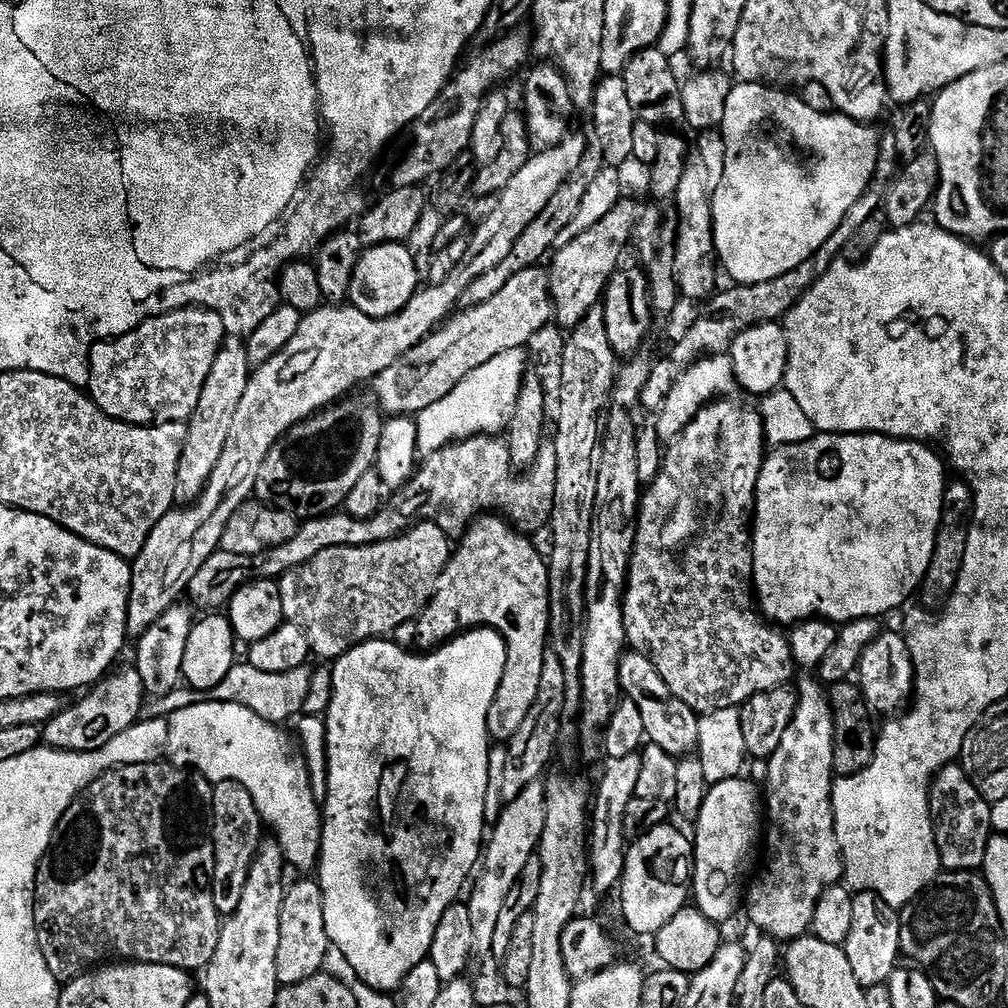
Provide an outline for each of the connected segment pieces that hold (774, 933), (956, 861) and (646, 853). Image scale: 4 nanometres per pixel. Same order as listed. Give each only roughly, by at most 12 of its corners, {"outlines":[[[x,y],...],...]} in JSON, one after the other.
{"outlines":[[[819,679],[767,757],[748,916],[780,942],[841,883],[834,718]],[[959,763],[928,801],[941,865],[983,869],[992,804]],[[671,823],[631,841],[618,889],[655,937],[690,900],[694,844]]]}

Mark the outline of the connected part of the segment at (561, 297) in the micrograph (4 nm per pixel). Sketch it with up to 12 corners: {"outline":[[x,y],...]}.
{"outline":[[620,199],[560,244],[547,269],[552,315],[576,328],[601,303],[638,223]]}

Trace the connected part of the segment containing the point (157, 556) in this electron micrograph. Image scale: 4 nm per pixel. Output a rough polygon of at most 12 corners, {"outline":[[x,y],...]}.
{"outline":[[564,137],[396,316],[321,306],[249,375],[212,481],[132,565],[128,635],[187,593],[295,424],[457,311],[585,159]]}

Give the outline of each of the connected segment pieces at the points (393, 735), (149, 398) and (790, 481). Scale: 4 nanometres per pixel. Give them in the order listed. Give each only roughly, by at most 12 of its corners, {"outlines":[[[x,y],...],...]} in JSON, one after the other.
{"outlines":[[[506,642],[331,665],[318,883],[389,994],[481,863]],[[188,307],[92,345],[86,391],[127,424],[186,422],[226,343]],[[772,448],[750,537],[776,626],[884,618],[934,558],[945,461]]]}

